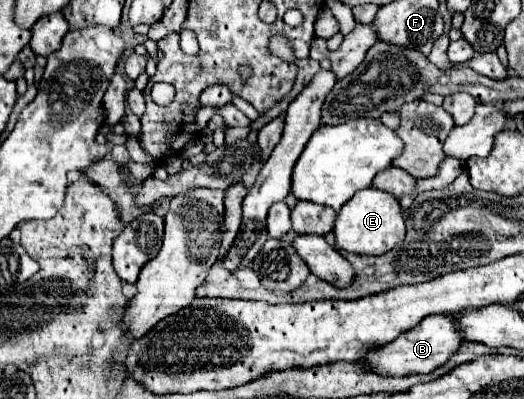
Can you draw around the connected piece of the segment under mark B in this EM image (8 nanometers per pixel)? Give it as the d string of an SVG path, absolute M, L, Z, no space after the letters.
M430 315L424 317L416 327L398 335L392 343L372 347L360 361L366 363L366 369L388 375L388 377L406 377L414 373L432 373L436 367L444 365L460 347L462 335L456 327L458 319L454 315Z

